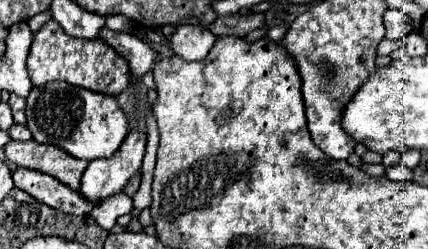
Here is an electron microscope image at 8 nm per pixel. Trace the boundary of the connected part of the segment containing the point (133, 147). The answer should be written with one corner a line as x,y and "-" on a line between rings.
131,130
127,134
127,140
123,140
119,150
115,152
115,156
107,160
89,162
79,192
95,204
121,192
129,178
141,168
145,144
147,134
143,130

